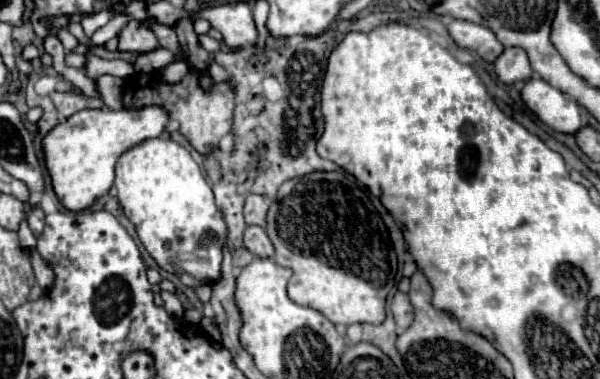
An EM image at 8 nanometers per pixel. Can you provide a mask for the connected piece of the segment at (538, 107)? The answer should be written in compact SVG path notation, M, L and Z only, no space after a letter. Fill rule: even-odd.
M541 77L527 79L521 89L521 99L547 127L555 131L575 135L579 127L583 127L579 105Z

